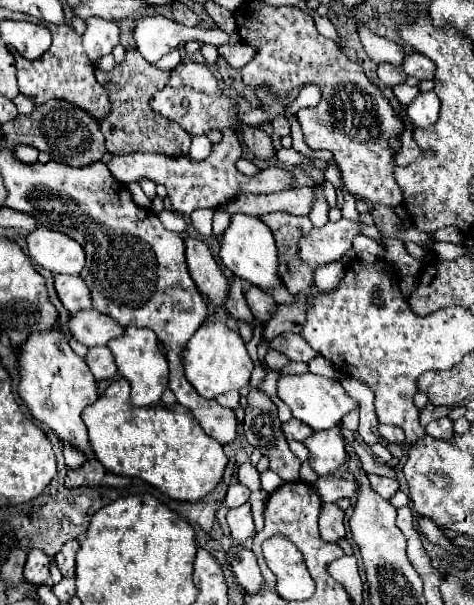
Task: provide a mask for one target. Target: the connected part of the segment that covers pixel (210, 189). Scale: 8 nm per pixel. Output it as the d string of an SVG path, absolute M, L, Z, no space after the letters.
M223 129L223 139L219 143L213 143L213 149L207 159L203 161L191 161L189 157L167 157L161 153L131 153L123 157L113 157L105 165L109 167L111 175L121 183L141 181L149 179L153 183L161 183L167 187L171 209L181 215L191 215L199 207L207 209L219 209L221 205L229 203L231 199L243 195L243 193L275 193L283 189L291 189L293 179L289 171L283 171L279 167L269 167L265 171L259 171L253 177L243 175L237 171L235 163L243 155L243 145L233 129Z

